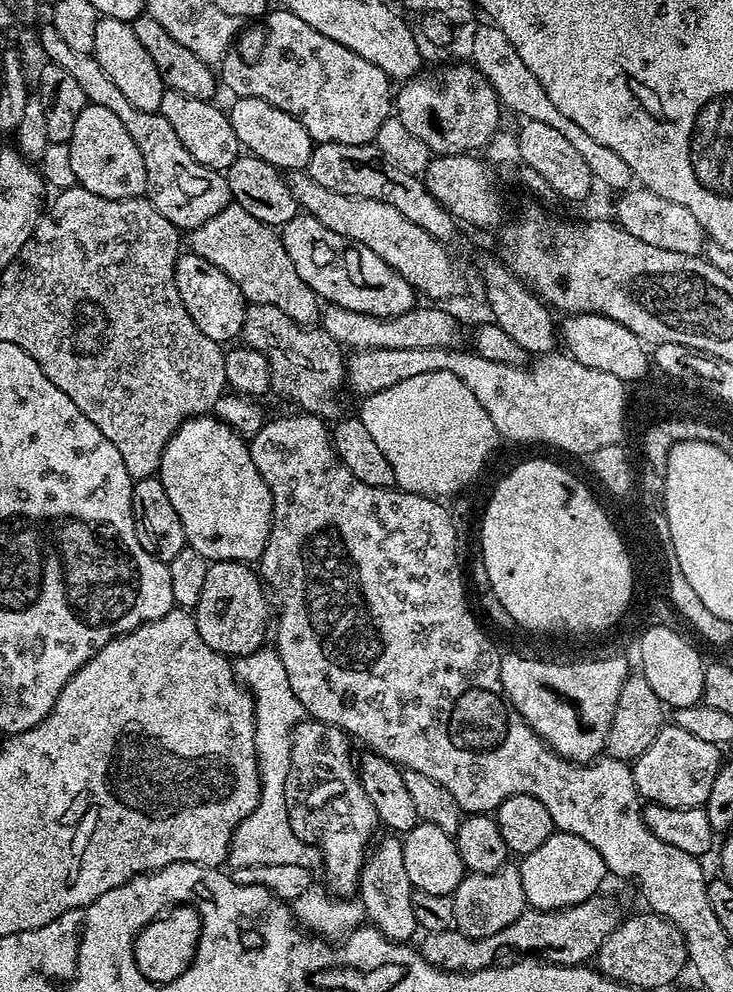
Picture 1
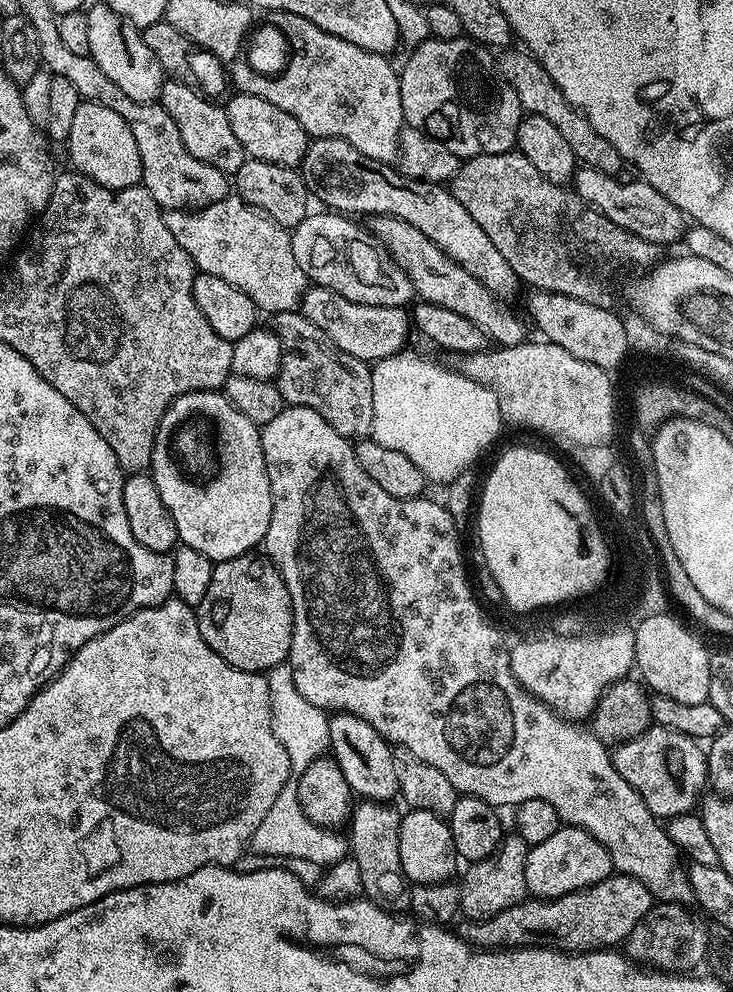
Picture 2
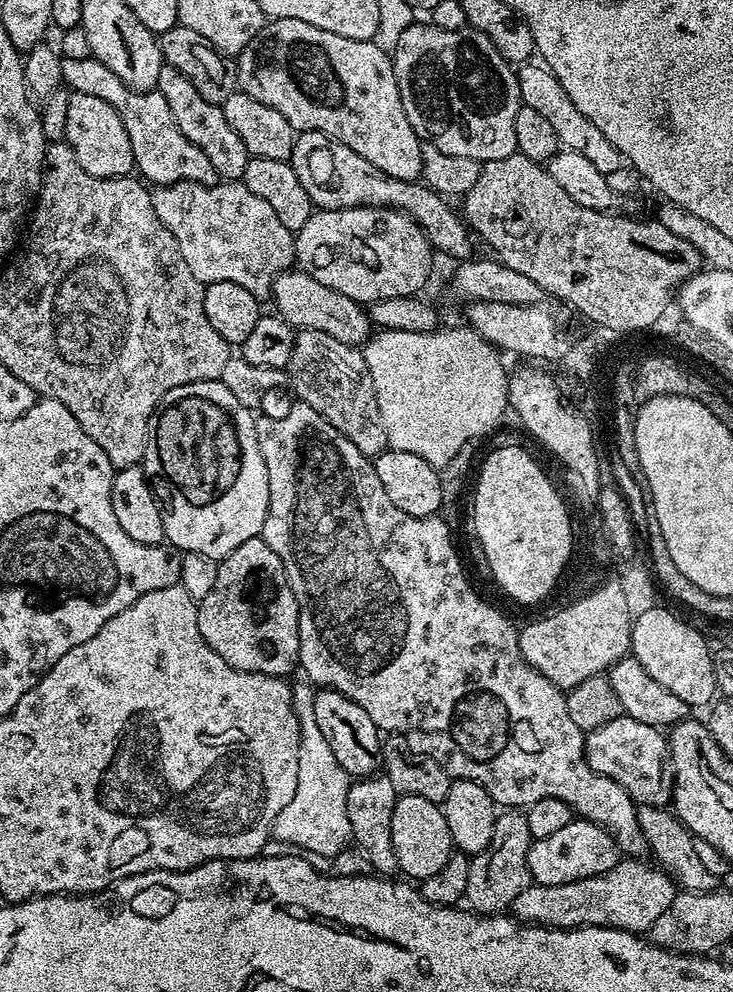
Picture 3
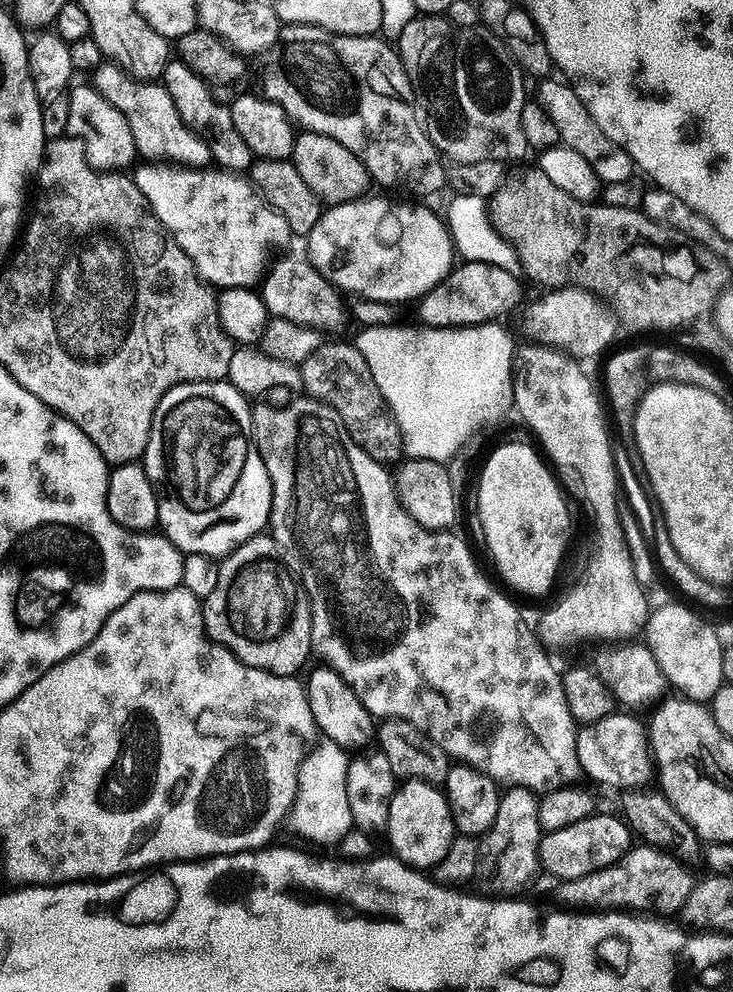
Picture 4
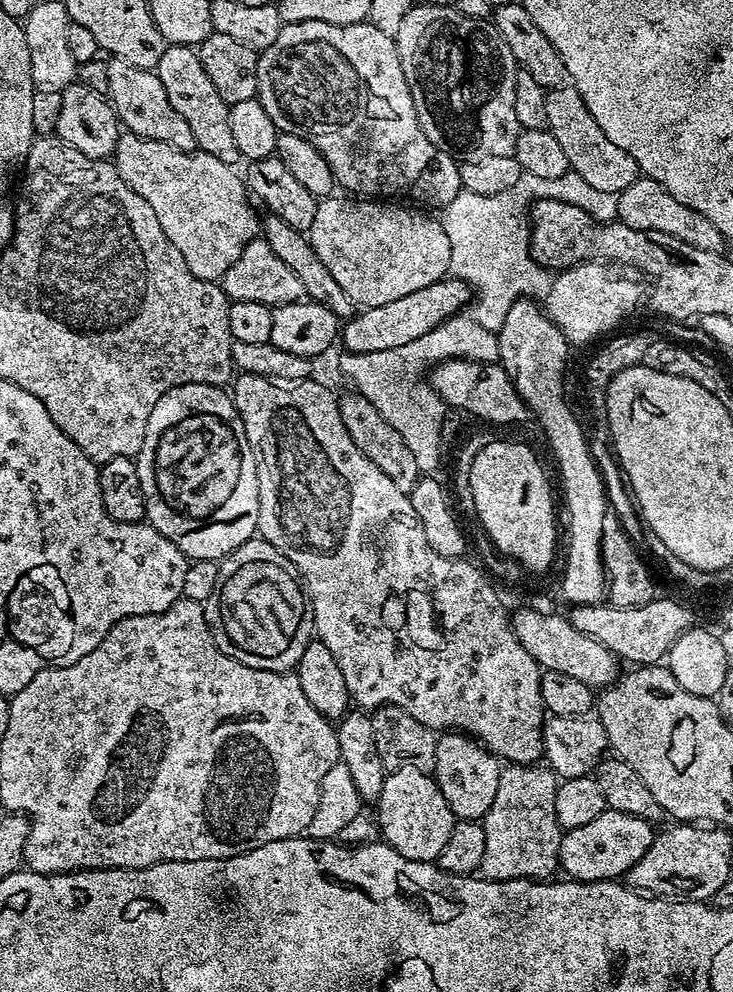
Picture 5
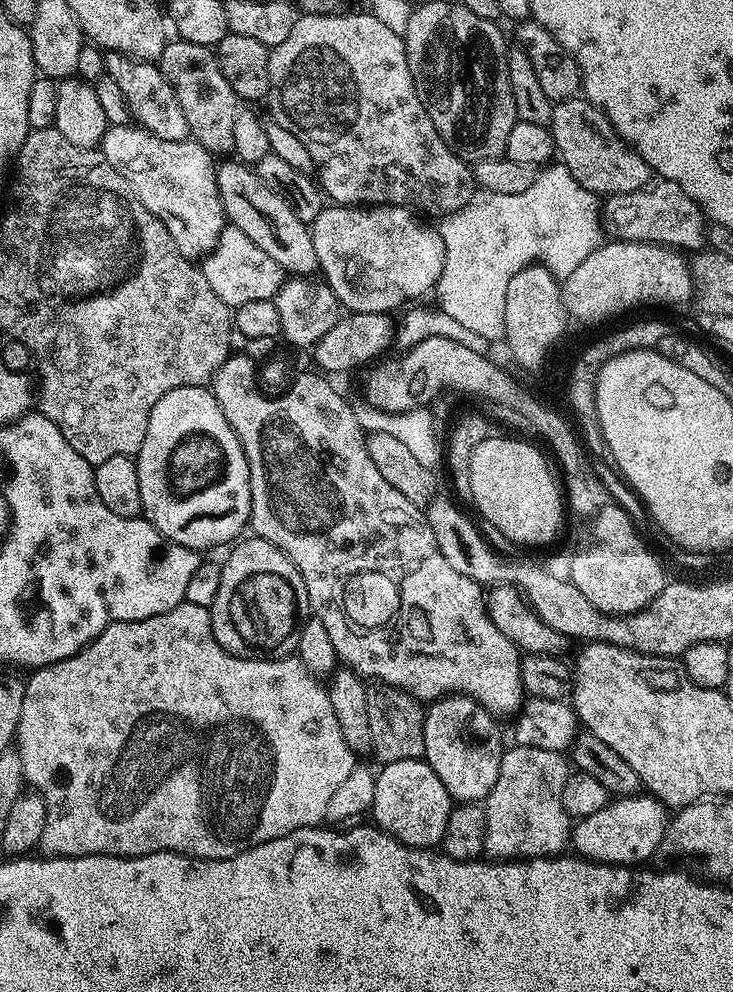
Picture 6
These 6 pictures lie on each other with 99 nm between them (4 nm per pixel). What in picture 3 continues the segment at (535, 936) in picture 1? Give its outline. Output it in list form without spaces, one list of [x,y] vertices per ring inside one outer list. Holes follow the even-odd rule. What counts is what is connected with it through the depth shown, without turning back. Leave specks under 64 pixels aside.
[[[621,858],[601,876],[566,882],[562,886],[532,883],[514,898],[511,915],[522,924],[538,924],[542,928],[617,928],[637,934],[649,928],[670,910],[678,886],[663,868],[655,863],[643,864],[640,858]]]

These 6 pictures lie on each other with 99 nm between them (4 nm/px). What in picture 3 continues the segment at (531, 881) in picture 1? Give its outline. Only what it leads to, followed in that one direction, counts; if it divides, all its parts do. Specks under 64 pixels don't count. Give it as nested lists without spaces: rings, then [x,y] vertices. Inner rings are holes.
[[[573,818],[570,826],[549,834],[547,838],[533,840],[528,851],[528,869],[533,881],[546,886],[562,886],[566,882],[578,882],[582,878],[601,876],[622,858],[616,840],[600,824]]]

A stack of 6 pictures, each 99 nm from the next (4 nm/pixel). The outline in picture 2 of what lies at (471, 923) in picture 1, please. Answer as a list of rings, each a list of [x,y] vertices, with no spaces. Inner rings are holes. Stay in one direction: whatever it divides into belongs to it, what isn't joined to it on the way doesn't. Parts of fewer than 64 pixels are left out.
[[[508,834],[500,841],[500,847],[495,854],[465,867],[468,869],[464,872],[464,880],[459,881],[460,910],[469,921],[489,920],[494,918],[494,914],[502,914],[502,910],[510,910],[510,906],[526,899],[529,895],[526,886],[526,858],[529,847],[519,834]]]

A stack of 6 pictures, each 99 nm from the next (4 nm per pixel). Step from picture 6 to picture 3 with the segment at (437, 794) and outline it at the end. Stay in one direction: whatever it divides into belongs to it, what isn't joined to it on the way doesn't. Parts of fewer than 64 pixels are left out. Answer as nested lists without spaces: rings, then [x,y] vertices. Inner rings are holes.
[[[400,796],[394,806],[394,818],[390,818],[390,838],[394,838],[394,854],[398,858],[398,869],[405,872],[407,879],[412,882],[422,882],[430,878],[430,874],[438,874],[442,866],[451,858],[454,845],[450,838],[450,826],[446,826],[446,818],[441,805],[426,802],[426,798],[417,796]]]

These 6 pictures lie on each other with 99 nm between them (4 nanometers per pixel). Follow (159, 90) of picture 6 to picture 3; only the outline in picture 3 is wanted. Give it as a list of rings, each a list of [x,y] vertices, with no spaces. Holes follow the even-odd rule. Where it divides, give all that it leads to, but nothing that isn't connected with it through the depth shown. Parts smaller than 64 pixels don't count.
[[[63,58],[60,65],[62,81],[71,91],[102,98],[102,102],[107,102],[109,106],[114,106],[114,110],[118,110],[118,118],[122,118],[122,126],[126,126],[126,134],[130,134],[130,150],[134,150],[135,171],[149,185],[163,186],[178,182],[217,183],[214,166],[210,166],[206,154],[202,154],[202,150],[198,150],[198,146],[194,146],[194,142],[190,142],[190,138],[186,138],[186,134],[178,130],[178,122],[174,122],[174,114],[170,114],[170,106],[160,92],[134,91],[130,86],[126,86],[126,82],[122,82],[122,78],[118,78],[118,74],[114,74],[114,70],[102,66],[102,62],[95,58]]]

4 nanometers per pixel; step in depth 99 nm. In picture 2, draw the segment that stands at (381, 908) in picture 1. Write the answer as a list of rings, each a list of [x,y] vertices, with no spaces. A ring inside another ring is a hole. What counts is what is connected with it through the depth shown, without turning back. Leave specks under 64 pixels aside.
[[[360,800],[350,813],[352,829],[346,832],[350,845],[350,855],[358,862],[358,870],[362,870],[362,892],[367,899],[373,900],[379,908],[397,914],[403,913],[410,904],[410,881],[404,877],[402,870],[402,854],[398,854],[398,838],[400,837],[401,813],[392,809],[393,805],[379,800]]]

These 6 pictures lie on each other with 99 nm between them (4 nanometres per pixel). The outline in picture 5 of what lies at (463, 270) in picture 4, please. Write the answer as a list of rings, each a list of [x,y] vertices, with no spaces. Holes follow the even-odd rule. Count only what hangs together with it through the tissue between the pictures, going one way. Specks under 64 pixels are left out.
[[[445,278],[430,286],[422,286],[422,290],[406,294],[406,298],[394,298],[394,302],[357,311],[343,325],[342,344],[344,340],[348,352],[377,352],[394,346],[406,346],[406,342],[438,327],[444,320],[463,313],[473,296],[470,285],[465,280],[455,278]]]

